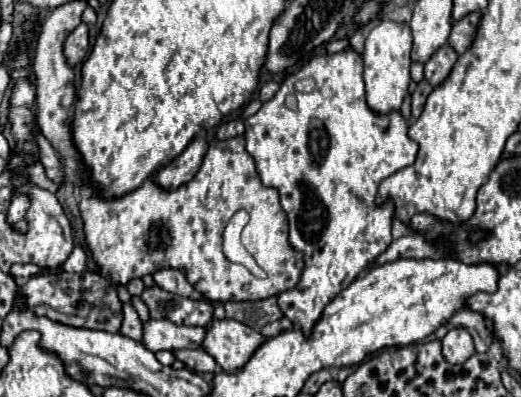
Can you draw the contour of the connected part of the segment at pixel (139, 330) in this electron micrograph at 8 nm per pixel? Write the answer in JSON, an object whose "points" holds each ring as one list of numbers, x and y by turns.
{"points":[[125,304,123,314,125,314,125,318,123,318,121,334,123,334,123,336,129,336,129,338,133,338,133,340,137,340,137,342,141,342,141,340,143,340,143,322,139,320,135,308,133,308,131,304]]}

